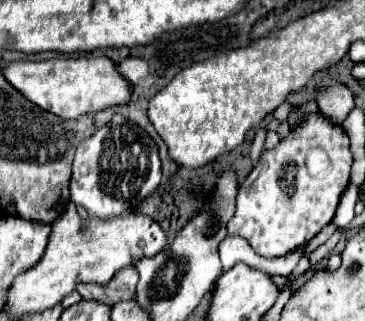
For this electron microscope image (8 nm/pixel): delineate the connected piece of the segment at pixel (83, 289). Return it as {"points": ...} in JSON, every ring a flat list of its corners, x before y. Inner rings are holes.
{"points":[[128,265,126,269,120,269,112,281,108,281,106,285,98,285,98,283,82,283,78,285,78,293,90,301,100,301,106,305,114,305,114,301,124,301,124,299,134,299,136,293,136,281,138,281,138,271]]}

